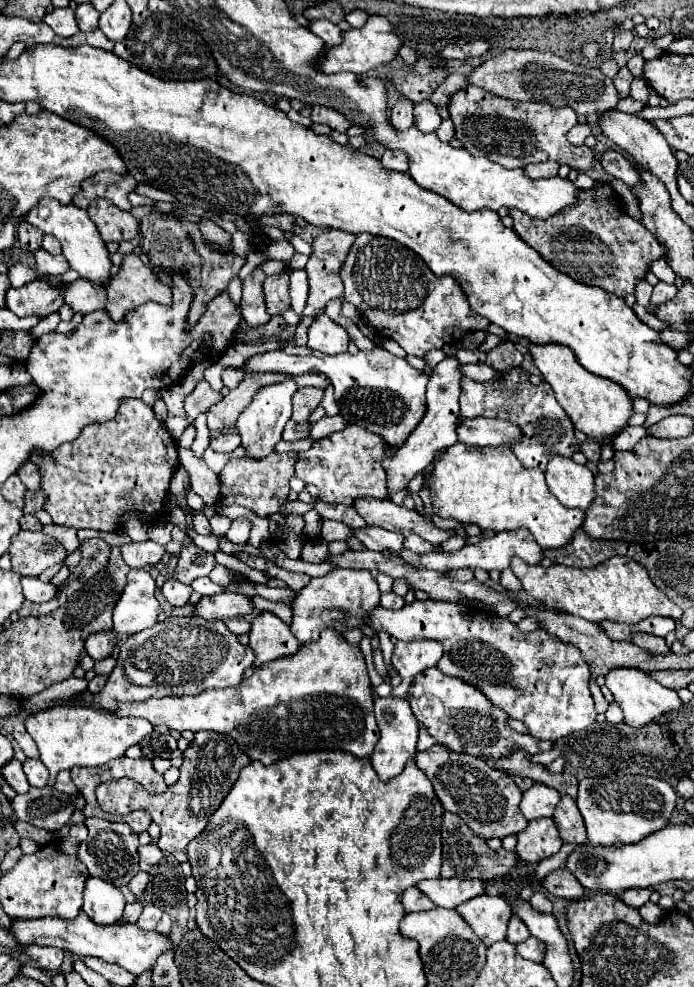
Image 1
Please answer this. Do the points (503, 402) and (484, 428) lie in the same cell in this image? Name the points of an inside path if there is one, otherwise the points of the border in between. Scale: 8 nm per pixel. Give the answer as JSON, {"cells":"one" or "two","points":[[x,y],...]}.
{"cells":"two","points":[[464,419],[472,419],[473,417],[503,418],[516,423],[523,430],[524,439],[511,447]]}

